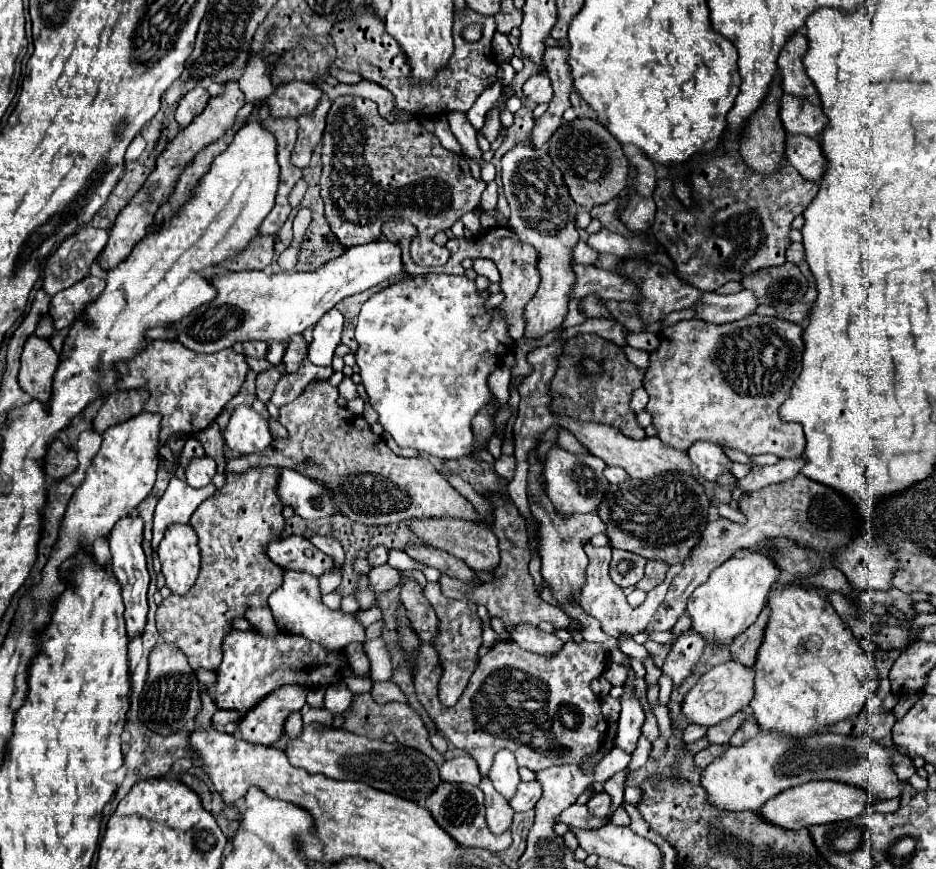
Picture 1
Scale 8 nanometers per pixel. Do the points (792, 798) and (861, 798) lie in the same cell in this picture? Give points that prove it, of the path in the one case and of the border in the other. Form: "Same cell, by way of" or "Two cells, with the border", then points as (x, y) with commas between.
Same cell, by way of (808, 800)

